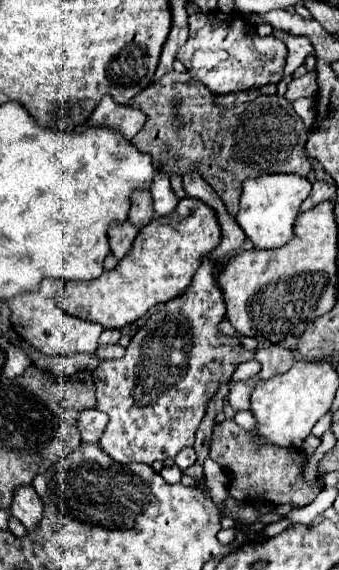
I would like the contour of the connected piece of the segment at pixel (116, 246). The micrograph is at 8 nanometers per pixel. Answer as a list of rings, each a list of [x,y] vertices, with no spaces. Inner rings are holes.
[[[129,222],[119,224],[119,228],[111,228],[111,252],[117,260],[121,260],[129,252],[133,240],[137,238],[137,232],[139,230],[131,228]]]

